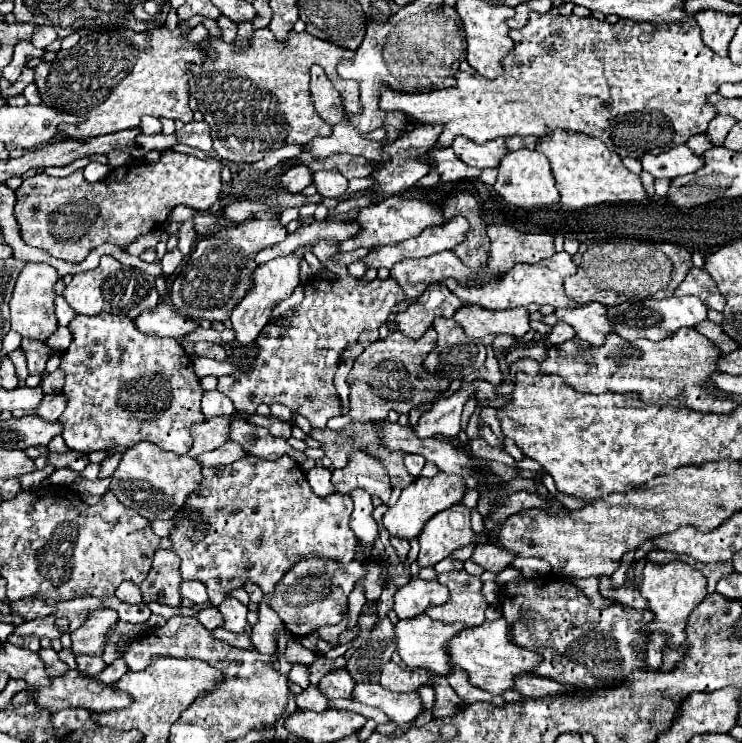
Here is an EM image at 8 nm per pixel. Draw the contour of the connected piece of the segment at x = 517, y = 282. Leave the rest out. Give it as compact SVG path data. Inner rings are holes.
M557 252L551 258L539 262L539 264L515 264L505 276L491 278L491 280L479 280L471 286L463 286L455 278L445 278L443 284L459 296L463 304L477 304L487 310L509 310L517 306L529 306L529 304L551 304L553 308L565 308L565 306L577 306L577 302L569 300L563 290L563 280L571 274L575 274L575 264L567 252Z

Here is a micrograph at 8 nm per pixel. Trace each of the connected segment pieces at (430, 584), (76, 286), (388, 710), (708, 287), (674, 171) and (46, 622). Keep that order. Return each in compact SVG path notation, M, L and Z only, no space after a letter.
M409 580L409 584L401 586L395 594L395 606L399 618L413 618L425 612L427 606L443 604L449 598L449 590L441 586L437 580Z
M101 256L101 262L95 270L75 274L71 284L65 288L63 296L77 314L85 314L85 316L107 312L107 314L119 314L119 316L133 318L137 316L137 312L143 312L145 308L155 308L159 302L155 278L151 274L139 268L123 266L119 260L111 256Z
M357 684L353 688L355 702L363 702L367 706L375 706L383 710L393 722L405 724L417 718L417 714L423 710L421 708L421 698L417 692L401 694L383 688L381 684Z
M691 268L689 272L687 272L687 276L685 276L685 280L677 286L677 290L675 290L675 296L697 296L697 298L701 298L709 308L713 308L713 310L723 310L723 296L719 294L719 290L717 290L717 286L713 284L713 280L711 280L711 276L705 272L705 270L701 270L701 268Z
M677 146L667 152L659 152L657 156L645 154L641 158L641 164L643 170L653 174L655 178L675 178L675 176L697 172L703 160L701 156L695 156L687 146Z
M45 616L45 618L35 618L31 622L23 622L23 624L15 626L13 634L17 634L17 636L35 634L39 638L49 638L49 640L55 640L61 636L59 628L55 626L55 616Z

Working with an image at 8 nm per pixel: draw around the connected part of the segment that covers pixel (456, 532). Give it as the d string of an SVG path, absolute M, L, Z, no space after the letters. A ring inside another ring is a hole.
M455 504L425 524L419 536L419 566L435 566L461 546L487 542L485 534L475 534L471 530L469 514L471 510L465 504Z

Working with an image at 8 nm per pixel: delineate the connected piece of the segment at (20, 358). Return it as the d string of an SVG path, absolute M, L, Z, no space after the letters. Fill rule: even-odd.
M15 350L15 352L9 354L9 358L11 358L13 364L15 364L17 378L19 378L19 386L23 386L25 378L29 376L29 372L27 372L27 362L25 362L25 354L21 354L21 350Z

